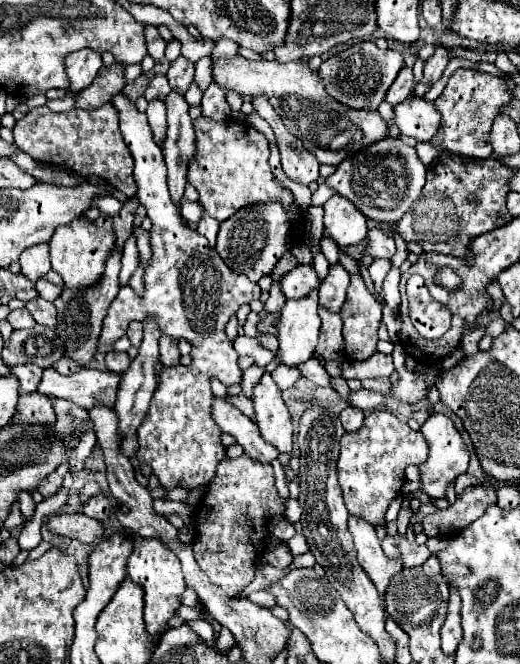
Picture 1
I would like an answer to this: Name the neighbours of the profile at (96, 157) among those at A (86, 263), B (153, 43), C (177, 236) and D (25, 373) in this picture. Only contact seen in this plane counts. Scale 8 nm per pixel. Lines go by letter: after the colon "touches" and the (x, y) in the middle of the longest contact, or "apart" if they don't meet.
A: apart
B: apart
C: touches (127, 147)
D: apart

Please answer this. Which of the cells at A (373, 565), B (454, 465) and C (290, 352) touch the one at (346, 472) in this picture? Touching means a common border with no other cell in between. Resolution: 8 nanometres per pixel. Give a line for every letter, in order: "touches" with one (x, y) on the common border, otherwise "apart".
A: touches (363, 520)
B: touches (426, 445)
C: apart

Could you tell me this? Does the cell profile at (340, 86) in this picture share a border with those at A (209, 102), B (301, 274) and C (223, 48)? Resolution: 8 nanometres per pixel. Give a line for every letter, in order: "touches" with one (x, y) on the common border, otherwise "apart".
A: apart
B: apart
C: apart

